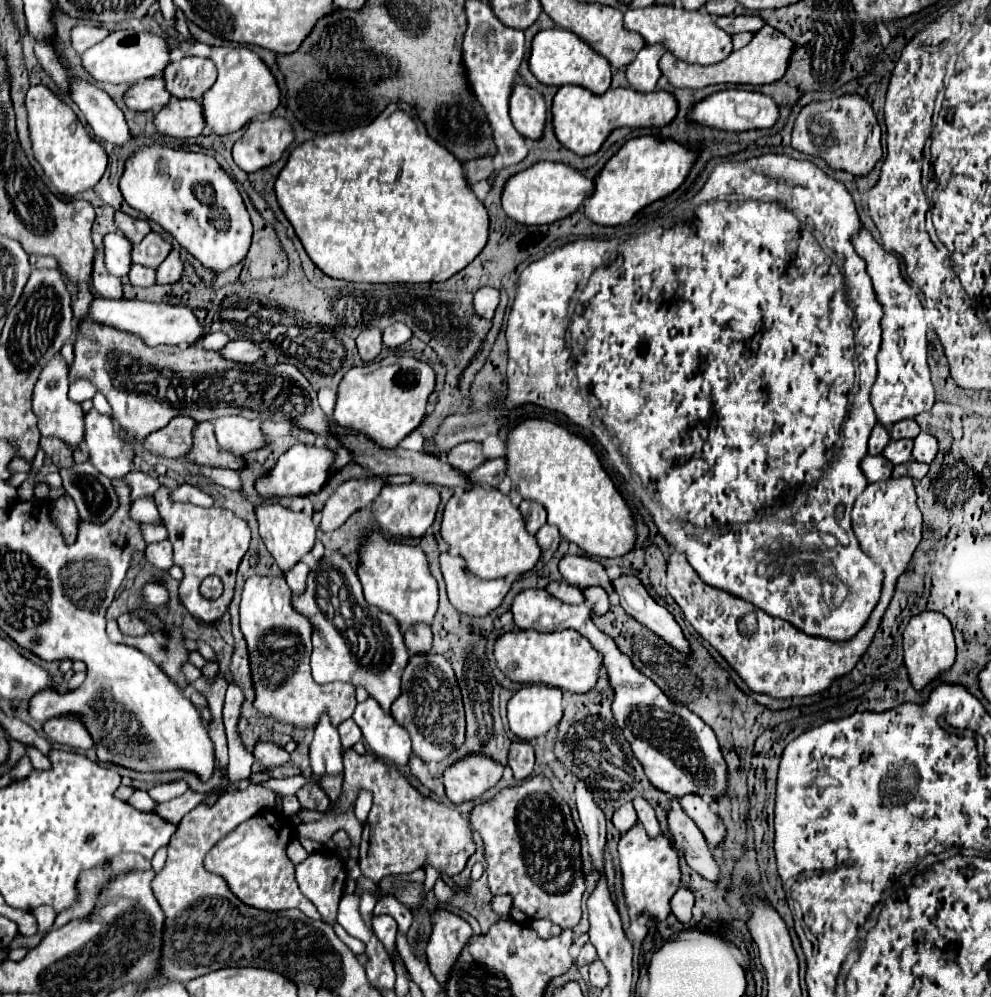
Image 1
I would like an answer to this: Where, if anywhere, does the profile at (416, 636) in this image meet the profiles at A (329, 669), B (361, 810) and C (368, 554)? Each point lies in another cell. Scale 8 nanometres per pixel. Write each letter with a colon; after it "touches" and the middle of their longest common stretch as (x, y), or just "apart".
A: touches (405, 645)
B: apart
C: touches (417, 623)

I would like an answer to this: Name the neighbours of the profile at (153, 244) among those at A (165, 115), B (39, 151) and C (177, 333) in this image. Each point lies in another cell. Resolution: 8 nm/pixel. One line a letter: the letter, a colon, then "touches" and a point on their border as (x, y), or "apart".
A: apart
B: apart
C: apart

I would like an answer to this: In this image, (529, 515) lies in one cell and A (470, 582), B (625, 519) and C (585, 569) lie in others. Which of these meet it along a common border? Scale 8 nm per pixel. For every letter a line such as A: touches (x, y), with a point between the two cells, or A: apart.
A: apart
B: touches (541, 504)
C: apart

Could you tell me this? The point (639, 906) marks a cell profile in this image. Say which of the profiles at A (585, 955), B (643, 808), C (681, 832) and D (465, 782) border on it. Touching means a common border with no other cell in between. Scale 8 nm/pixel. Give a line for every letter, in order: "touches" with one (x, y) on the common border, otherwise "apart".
A: apart
B: touches (646, 832)
C: touches (674, 848)
D: apart

